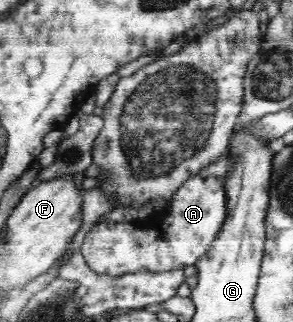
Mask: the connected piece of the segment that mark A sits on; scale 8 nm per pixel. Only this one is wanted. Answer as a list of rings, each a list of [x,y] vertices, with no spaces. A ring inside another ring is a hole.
[[[232,145],[226,153],[223,153],[217,161],[211,162],[202,168],[200,172],[192,175],[174,193],[169,202],[170,212],[162,220],[160,227],[149,228],[138,222],[114,222],[102,221],[96,223],[85,234],[81,245],[81,253],[88,263],[88,267],[98,274],[109,274],[110,276],[124,276],[132,272],[170,272],[176,268],[184,269],[186,266],[194,265],[209,251],[210,244],[217,239],[221,228],[228,218],[228,178],[236,170],[236,155],[232,152]]]

